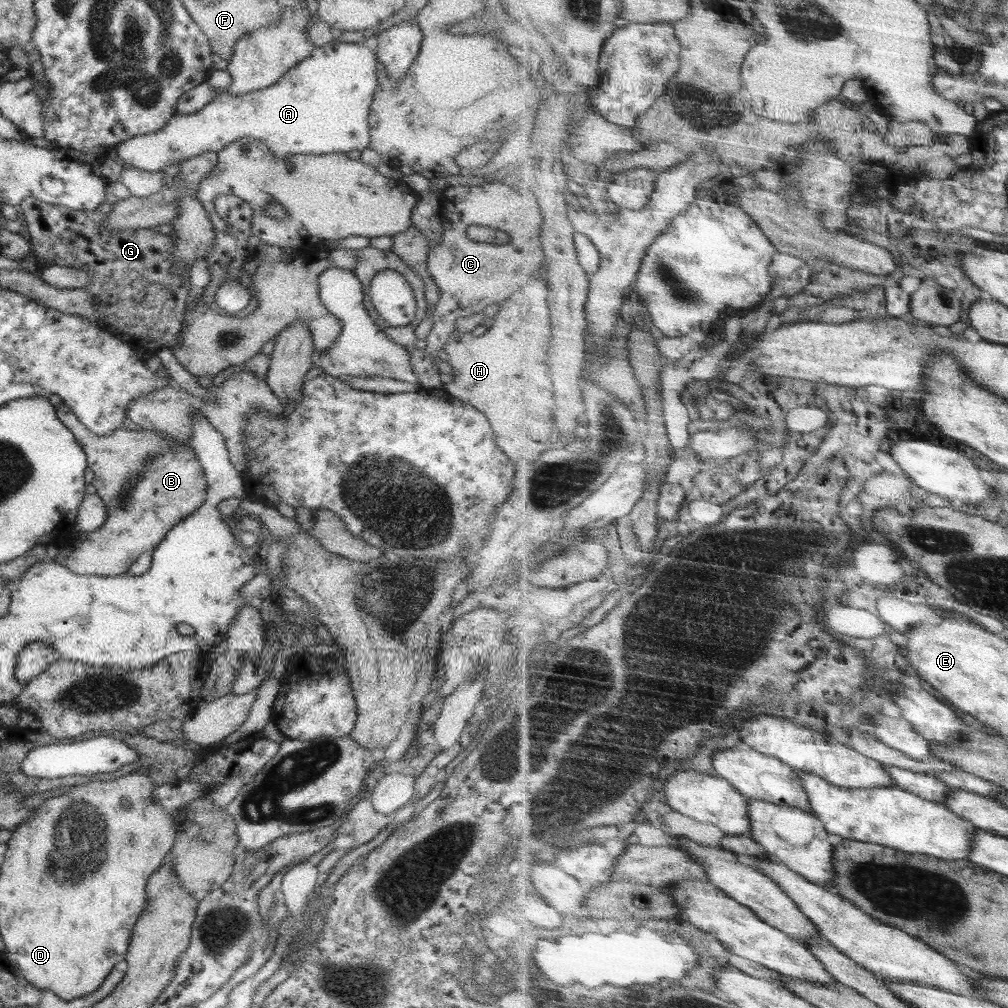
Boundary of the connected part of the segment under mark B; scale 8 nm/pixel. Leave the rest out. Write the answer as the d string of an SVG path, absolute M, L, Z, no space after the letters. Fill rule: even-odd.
M61 404L55 407L56 416L70 429L78 446L87 457L87 466L94 471L93 486L106 506L106 522L92 532L78 532L78 538L70 540L62 554L55 556L58 564L63 564L73 573L94 576L116 576L128 572L131 564L138 559L149 557L156 545L177 523L186 519L206 500L206 480L198 464L194 450L189 446L174 446L168 435L158 431L129 431L124 426L113 430L109 435L96 436L68 408Z

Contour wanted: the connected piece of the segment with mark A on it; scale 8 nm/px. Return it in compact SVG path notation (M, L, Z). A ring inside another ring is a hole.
M336 38L330 43L314 48L313 54L295 64L274 84L252 92L231 95L230 91L215 95L214 101L191 114L175 114L164 128L146 135L138 135L114 146L114 153L128 166L148 172L178 168L183 160L210 152L217 154L231 142L248 136L263 140L277 162L293 154L347 153L350 150L369 148L368 118L378 81L377 54L364 44L348 44Z

